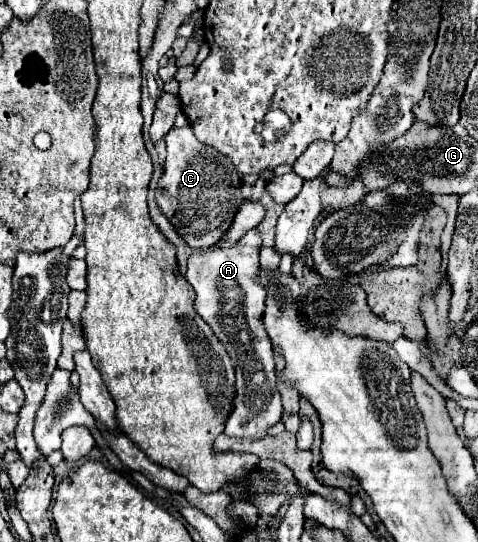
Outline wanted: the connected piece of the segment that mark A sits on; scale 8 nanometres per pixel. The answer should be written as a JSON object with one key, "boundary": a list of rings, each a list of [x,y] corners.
{"boundary":[[[250,230],[232,248],[206,248],[196,250],[188,258],[186,280],[196,290],[196,312],[210,324],[218,340],[224,344],[236,368],[236,398],[234,410],[226,422],[226,434],[232,438],[260,440],[266,430],[280,422],[282,402],[276,388],[274,352],[268,334],[262,326],[262,310],[266,290],[254,278],[258,276],[260,234]]]}

